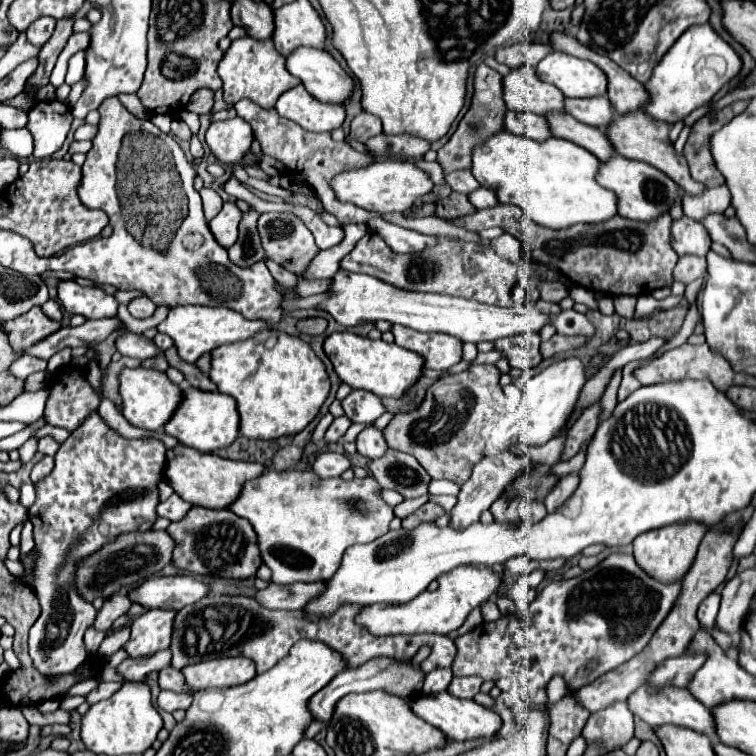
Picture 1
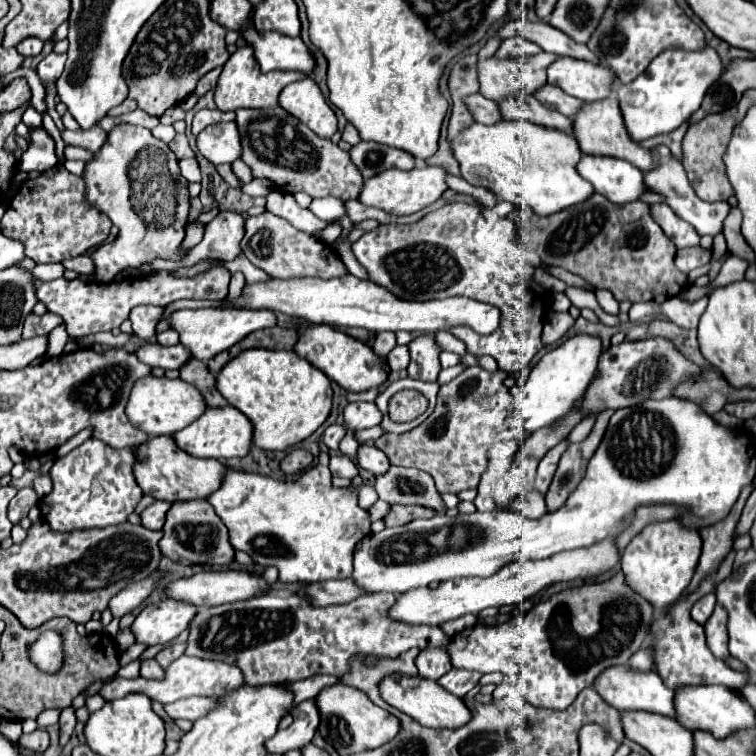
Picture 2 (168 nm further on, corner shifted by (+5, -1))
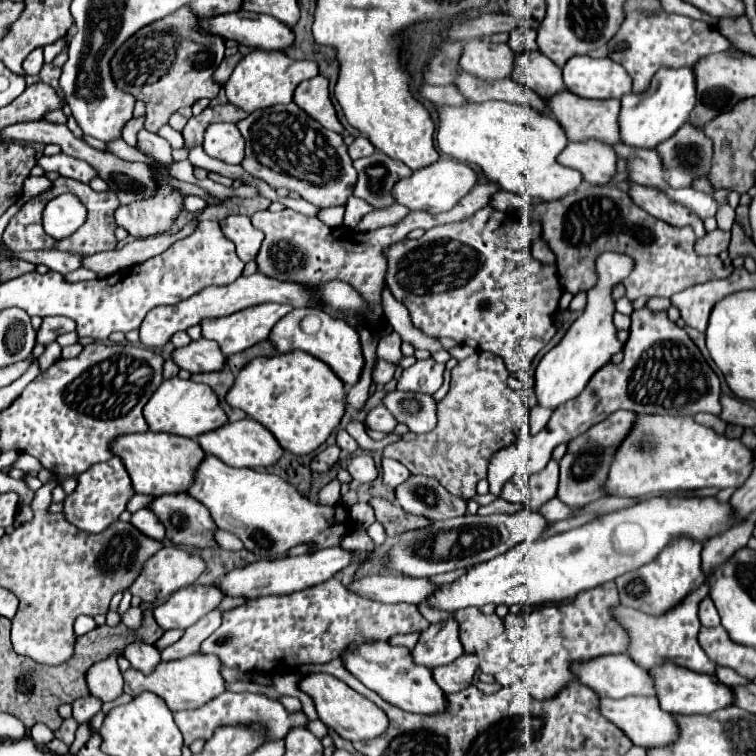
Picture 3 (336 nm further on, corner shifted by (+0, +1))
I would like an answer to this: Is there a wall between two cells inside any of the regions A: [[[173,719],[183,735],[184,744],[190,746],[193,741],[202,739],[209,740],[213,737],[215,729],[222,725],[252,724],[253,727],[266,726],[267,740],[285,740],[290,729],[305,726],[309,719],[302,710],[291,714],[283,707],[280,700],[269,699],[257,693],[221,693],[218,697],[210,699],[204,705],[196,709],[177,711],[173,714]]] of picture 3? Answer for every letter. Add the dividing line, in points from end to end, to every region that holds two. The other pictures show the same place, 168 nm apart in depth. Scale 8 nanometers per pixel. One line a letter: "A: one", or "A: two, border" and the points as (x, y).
A: one

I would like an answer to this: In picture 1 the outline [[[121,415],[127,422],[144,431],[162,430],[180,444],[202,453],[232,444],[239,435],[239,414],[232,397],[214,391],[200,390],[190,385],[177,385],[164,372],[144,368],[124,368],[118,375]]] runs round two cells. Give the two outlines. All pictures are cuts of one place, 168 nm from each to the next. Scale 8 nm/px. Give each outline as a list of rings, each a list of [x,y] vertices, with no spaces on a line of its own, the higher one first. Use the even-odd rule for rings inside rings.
[[[124,368],[118,375],[118,393],[121,415],[127,422],[144,431],[159,431],[171,418],[180,400],[183,386],[174,384],[164,372],[144,368]]]
[[[184,385],[180,400],[170,420],[164,424],[162,431],[176,438],[180,444],[202,453],[215,453],[215,450],[232,444],[239,435],[239,414],[232,397],[214,391],[200,390]]]

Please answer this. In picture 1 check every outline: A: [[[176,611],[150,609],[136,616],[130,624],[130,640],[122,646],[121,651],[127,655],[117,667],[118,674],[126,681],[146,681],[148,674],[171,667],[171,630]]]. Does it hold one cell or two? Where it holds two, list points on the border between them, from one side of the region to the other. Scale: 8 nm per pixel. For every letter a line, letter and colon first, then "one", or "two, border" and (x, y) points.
A: two, border (168, 649), (161, 649), (155, 653), (139, 657), (127, 657)

